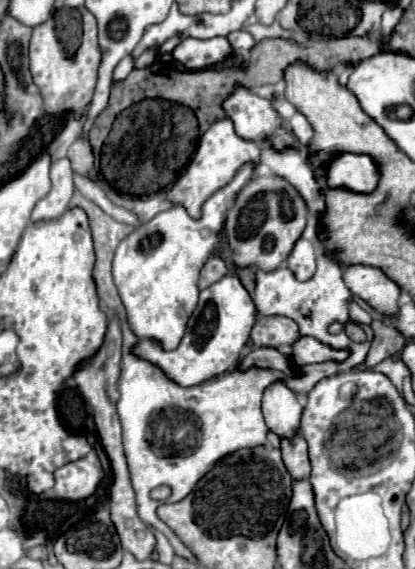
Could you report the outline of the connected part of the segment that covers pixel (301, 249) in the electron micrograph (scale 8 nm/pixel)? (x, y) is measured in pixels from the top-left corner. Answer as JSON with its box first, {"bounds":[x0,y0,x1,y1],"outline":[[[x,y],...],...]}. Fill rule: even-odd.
{"bounds":[286,238,316,280],"outline":[[[300,238],[292,250],[292,254],[286,260],[286,266],[292,270],[292,274],[298,280],[310,280],[316,270],[316,252],[314,244],[306,238]]]}

